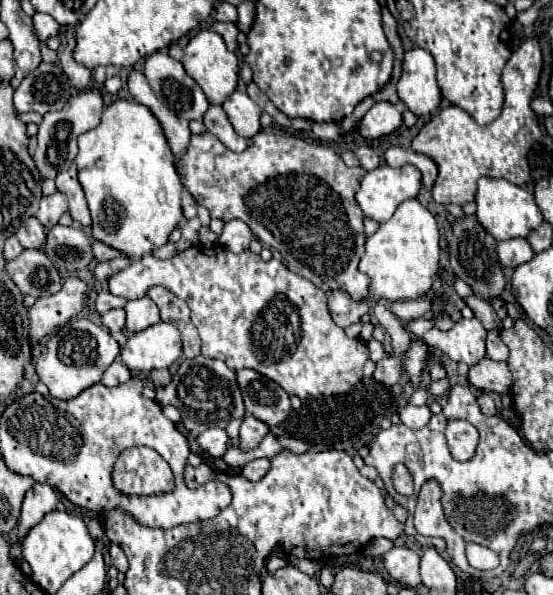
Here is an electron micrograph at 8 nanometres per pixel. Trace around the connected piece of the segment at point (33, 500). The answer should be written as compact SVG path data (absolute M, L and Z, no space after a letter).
M35 482L33 488L25 494L21 518L19 518L19 542L25 538L25 534L47 514L53 512L57 506L57 490L49 484Z

